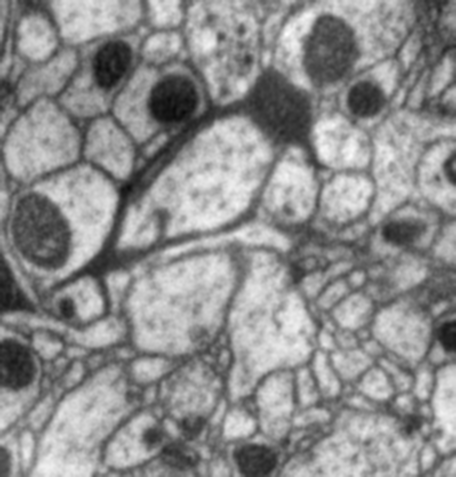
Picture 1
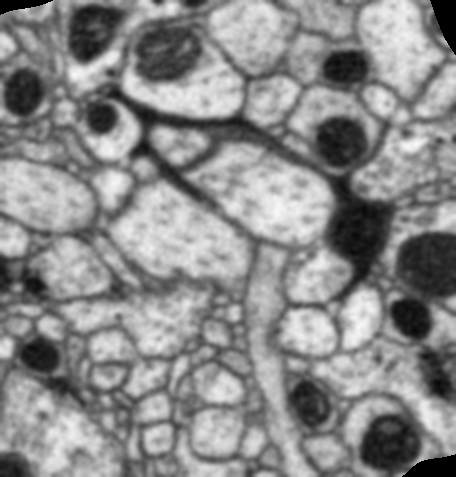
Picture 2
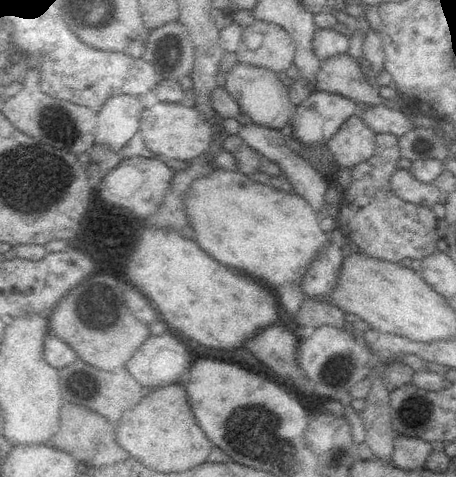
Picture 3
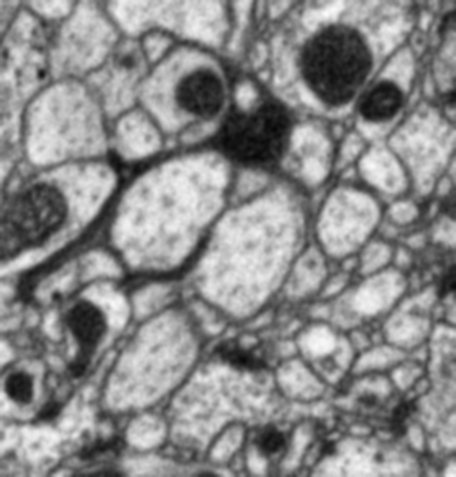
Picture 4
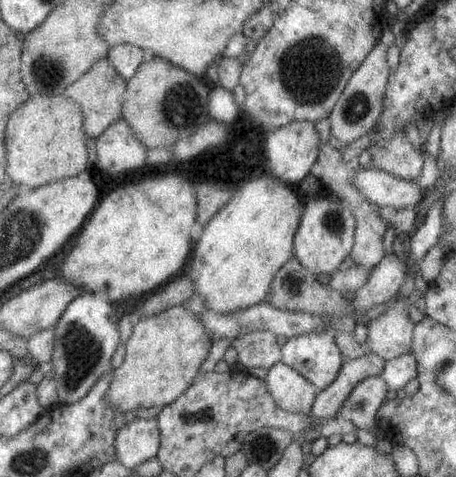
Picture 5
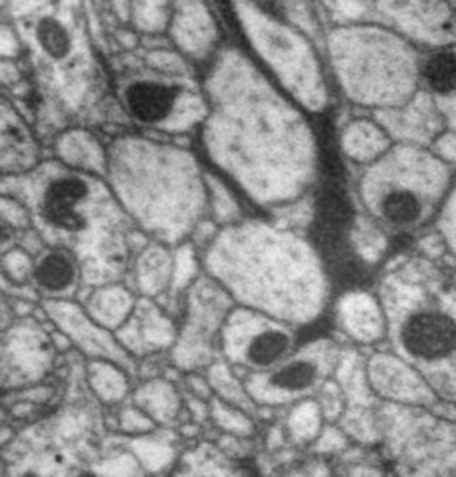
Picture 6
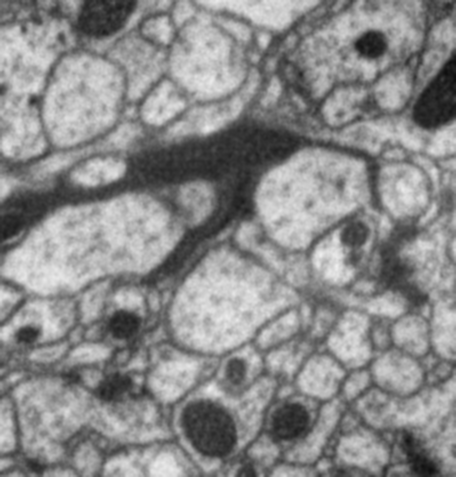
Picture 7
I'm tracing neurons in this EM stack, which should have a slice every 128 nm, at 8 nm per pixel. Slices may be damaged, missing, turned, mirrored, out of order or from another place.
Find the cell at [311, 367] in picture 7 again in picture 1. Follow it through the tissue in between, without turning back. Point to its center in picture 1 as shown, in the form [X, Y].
[274, 399]

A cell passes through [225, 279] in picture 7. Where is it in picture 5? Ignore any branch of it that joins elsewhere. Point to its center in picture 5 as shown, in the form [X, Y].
[162, 357]

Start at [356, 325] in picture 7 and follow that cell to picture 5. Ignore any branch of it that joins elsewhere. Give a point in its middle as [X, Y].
[314, 356]

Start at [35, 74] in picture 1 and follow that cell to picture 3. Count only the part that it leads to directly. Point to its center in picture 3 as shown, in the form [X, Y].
[91, 439]

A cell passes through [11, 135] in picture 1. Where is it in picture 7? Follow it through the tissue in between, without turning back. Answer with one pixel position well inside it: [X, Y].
[84, 100]

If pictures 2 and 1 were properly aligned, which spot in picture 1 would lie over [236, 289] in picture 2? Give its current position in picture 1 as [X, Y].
[278, 251]

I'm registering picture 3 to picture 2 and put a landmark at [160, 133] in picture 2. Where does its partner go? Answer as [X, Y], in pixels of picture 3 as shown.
[279, 354]

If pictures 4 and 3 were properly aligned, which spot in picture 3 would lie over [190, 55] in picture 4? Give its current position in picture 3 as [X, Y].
[59, 319]

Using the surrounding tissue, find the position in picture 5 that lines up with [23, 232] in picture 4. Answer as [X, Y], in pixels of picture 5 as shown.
[1, 256]

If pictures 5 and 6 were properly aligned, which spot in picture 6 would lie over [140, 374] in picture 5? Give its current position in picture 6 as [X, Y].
[129, 148]

